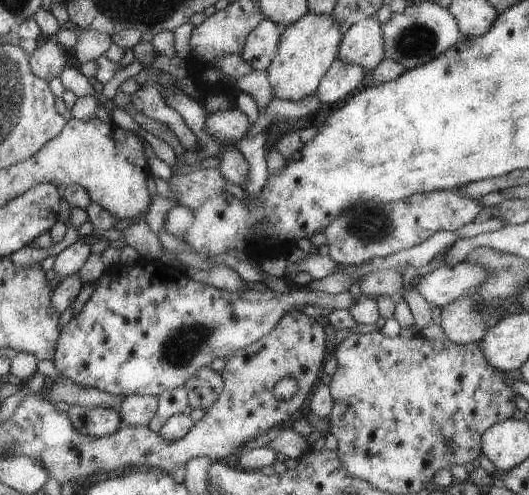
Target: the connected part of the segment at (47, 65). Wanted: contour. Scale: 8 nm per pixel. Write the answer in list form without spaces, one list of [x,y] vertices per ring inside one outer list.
[[[53,37],[44,38],[31,55],[33,71],[43,79],[58,78],[70,63],[72,52],[64,48]]]

